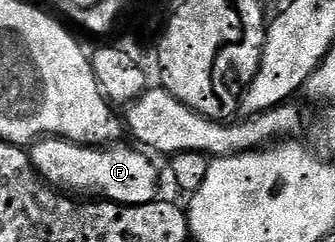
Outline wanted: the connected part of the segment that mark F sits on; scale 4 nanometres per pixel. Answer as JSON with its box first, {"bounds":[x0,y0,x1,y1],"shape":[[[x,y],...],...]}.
{"bounds":[30,137,160,207],"shape":[[[49,137],[31,144],[30,154],[32,166],[53,189],[75,193],[80,197],[95,197],[109,203],[123,203],[129,207],[153,202],[157,198],[156,190],[160,187],[160,175],[155,165],[143,155],[143,150],[124,146],[85,145],[71,143],[69,139]]]}

